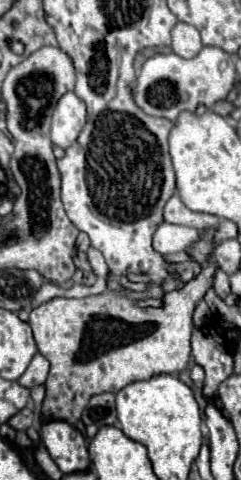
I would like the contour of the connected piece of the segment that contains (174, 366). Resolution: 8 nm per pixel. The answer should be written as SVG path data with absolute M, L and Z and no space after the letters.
M204 229L204 231L200 233L200 239L194 241L194 245L186 247L186 253L190 255L190 259L200 265L200 273L198 273L196 277L192 277L188 283L184 283L182 289L174 289L174 291L170 291L170 293L164 293L164 295L162 295L162 307L148 307L148 309L144 309L144 307L134 305L132 299L128 299L124 293L120 293L120 291L110 291L110 289L108 289L108 291L104 291L104 293L100 293L100 295L90 295L90 297L84 297L84 299L64 299L64 297L56 297L56 299L50 299L48 303L42 303L40 307L34 307L34 309L30 311L30 321L28 321L28 323L30 323L32 331L34 331L34 339L36 339L38 351L50 361L50 375L48 375L48 379L46 379L46 383L44 383L44 387L46 387L46 397L44 397L44 401L42 401L42 423L46 423L46 421L66 421L66 423L70 423L70 425L76 425L78 419L80 419L80 415L82 415L82 409L88 405L88 401L90 401L92 395L96 395L96 393L106 393L106 391L108 391L108 393L118 393L118 391L120 391L122 387L126 387L128 383L142 381L142 379L150 379L150 377L154 377L154 375L162 375L162 373L170 373L170 375L182 373L182 371L188 367L188 361L190 361L190 335L192 335L192 313L194 313L196 305L204 299L206 291L212 287L212 279L214 279L216 269L218 269L216 263L212 261L214 249L216 249L214 229Z

